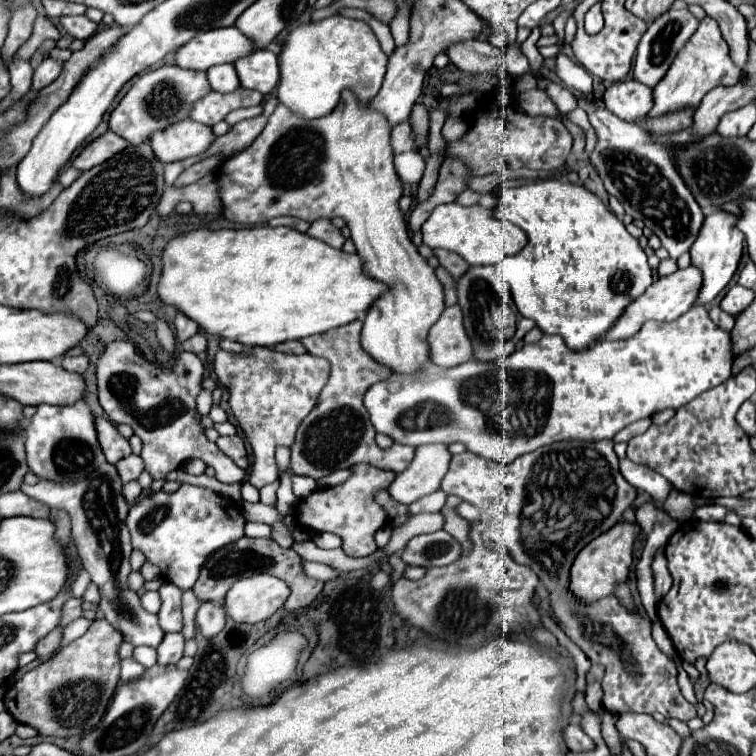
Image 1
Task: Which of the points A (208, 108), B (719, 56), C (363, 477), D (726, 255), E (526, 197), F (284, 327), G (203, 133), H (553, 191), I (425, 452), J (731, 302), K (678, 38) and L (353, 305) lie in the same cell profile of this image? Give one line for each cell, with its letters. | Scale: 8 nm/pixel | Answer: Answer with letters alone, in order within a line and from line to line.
A
B
C
D
E H
F L
G
I
J
K

